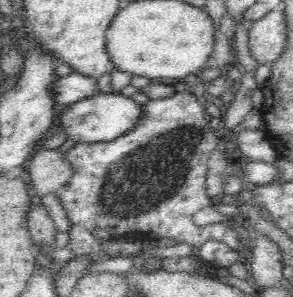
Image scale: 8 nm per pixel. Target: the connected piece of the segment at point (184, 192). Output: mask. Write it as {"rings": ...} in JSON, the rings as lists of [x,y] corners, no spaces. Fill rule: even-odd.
{"rings":[[[181,86],[174,98],[150,100],[142,105],[142,115],[136,127],[120,138],[107,142],[75,144],[64,153],[64,162],[72,168],[72,175],[55,191],[55,196],[72,224],[68,229],[70,240],[65,246],[72,252],[71,259],[82,255],[93,263],[112,259],[104,250],[105,240],[93,233],[98,230],[110,234],[108,242],[120,239],[139,242],[173,239],[175,242],[188,243],[193,248],[199,248],[210,239],[226,239],[226,235],[216,235],[214,227],[210,225],[196,227],[192,218],[194,213],[214,202],[206,195],[206,163],[210,153],[216,149],[221,133],[208,127],[203,115],[205,110],[205,105],[198,103],[188,87]]]}

